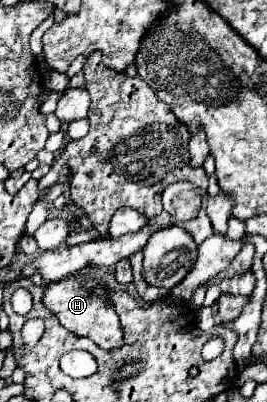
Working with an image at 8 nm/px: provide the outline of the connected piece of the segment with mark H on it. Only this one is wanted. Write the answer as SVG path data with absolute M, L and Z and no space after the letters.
M69 277L49 283L43 295L43 305L59 319L59 323L77 337L89 337L101 349L117 349L123 345L123 327L111 303L107 301L109 289L103 277Z

